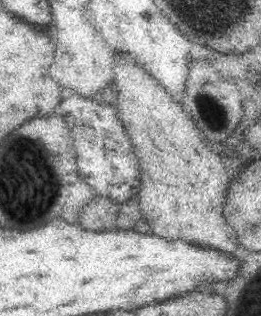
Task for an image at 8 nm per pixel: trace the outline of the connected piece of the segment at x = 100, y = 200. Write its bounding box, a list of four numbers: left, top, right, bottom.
[79,195,120,232]

